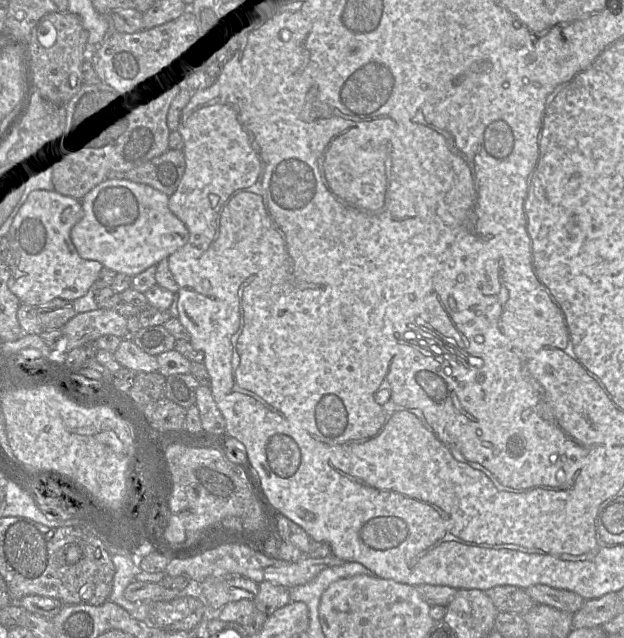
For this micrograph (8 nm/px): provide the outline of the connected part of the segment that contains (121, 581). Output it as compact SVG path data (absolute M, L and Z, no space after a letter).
M114 554L111 556L111 559L115 566L115 574L112 583L112 591L108 600L115 602L128 613L132 614L136 604L125 598L124 591L130 583L136 580L136 575L141 569L132 562L131 554Z

